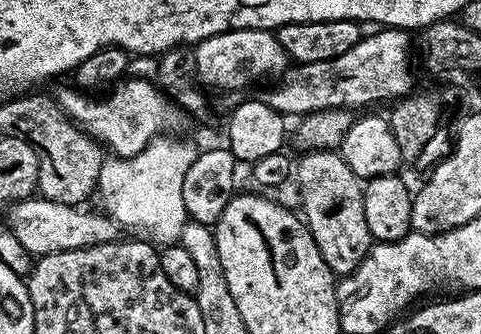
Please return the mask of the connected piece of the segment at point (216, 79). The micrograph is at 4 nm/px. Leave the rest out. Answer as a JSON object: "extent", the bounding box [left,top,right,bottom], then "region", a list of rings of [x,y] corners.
{"extent":[195,30,290,90],"region":[[[227,30],[221,34],[215,34],[209,38],[195,43],[196,63],[198,64],[198,76],[205,87],[217,86],[220,90],[244,90],[255,82],[264,82],[267,78],[272,80],[283,79],[290,69],[290,59],[278,44],[275,33],[270,30]]]}

